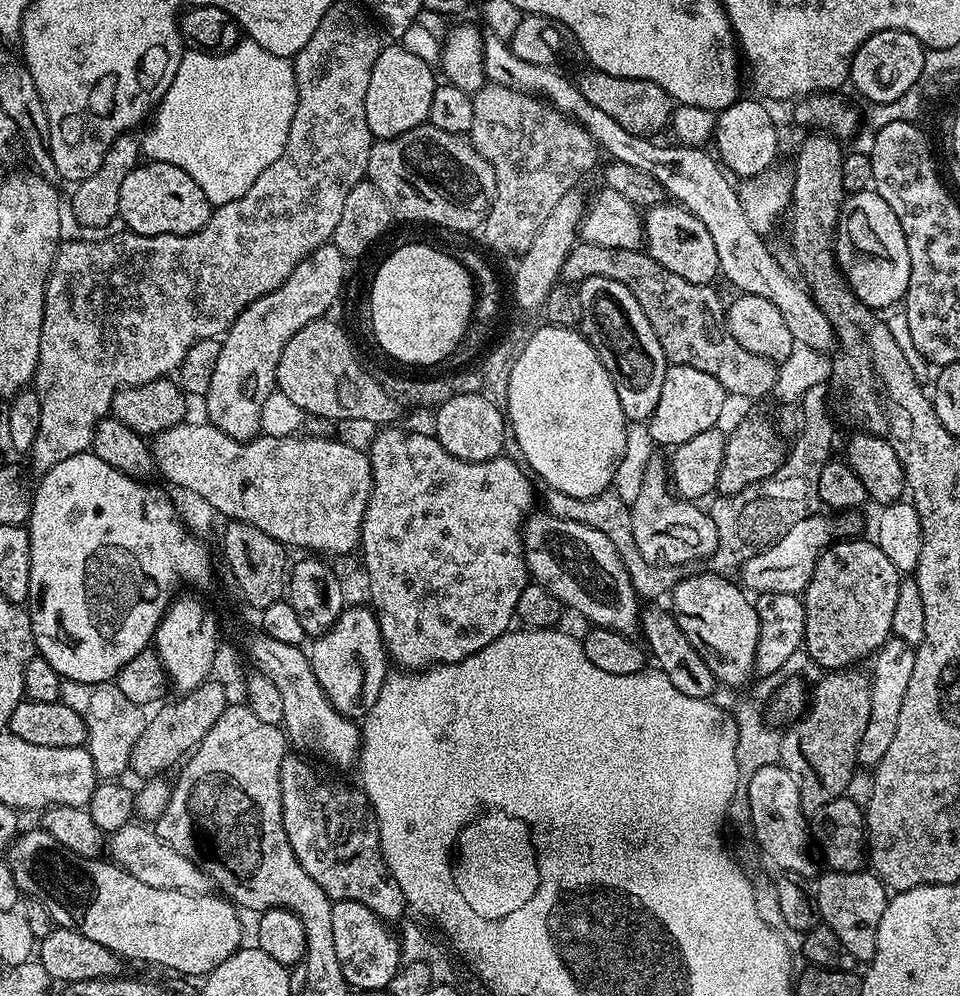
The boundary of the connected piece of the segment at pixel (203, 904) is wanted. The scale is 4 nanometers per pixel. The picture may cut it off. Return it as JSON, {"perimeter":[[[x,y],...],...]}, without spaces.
{"perimeter":[[[36,826],[33,832],[21,831],[8,845],[6,859],[10,870],[14,870],[14,882],[18,882],[21,893],[42,902],[59,927],[74,928],[86,934],[86,938],[98,942],[98,946],[106,946],[106,950],[125,961],[141,960],[144,964],[169,968],[172,971],[169,973],[184,978],[203,978],[242,947],[241,913],[237,905],[223,895],[190,894],[182,890],[157,890],[154,886],[146,886],[146,882],[138,882],[134,874],[126,874],[126,870],[107,859],[75,856],[70,849],[62,846],[62,842],[58,842],[58,838],[44,831],[43,827]]]}

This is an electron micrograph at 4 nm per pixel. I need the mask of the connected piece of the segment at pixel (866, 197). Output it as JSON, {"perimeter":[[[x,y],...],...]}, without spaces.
{"perimeter":[[[875,190],[851,193],[840,207],[840,220],[836,223],[836,262],[841,273],[852,287],[852,293],[868,308],[881,310],[891,304],[899,305],[904,299],[910,282],[910,250],[906,250],[906,234],[902,234],[902,226],[898,226],[898,218],[894,218],[894,210],[882,202]]]}

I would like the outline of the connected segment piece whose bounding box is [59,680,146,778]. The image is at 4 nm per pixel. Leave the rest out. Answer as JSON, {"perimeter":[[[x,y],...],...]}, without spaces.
{"perimeter":[[[64,680],[60,685],[59,701],[70,706],[70,710],[74,710],[74,714],[78,714],[88,727],[86,747],[92,756],[97,777],[120,778],[123,772],[127,773],[134,742],[138,742],[138,734],[142,734],[146,723],[145,709],[130,702],[114,682],[91,684]]]}

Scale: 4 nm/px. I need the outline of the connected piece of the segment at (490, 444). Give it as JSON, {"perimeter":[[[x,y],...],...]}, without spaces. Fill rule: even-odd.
{"perimeter":[[[478,391],[458,394],[435,409],[434,435],[454,458],[462,458],[462,462],[486,462],[505,451],[504,439],[509,439],[510,425],[505,409],[494,406],[483,391]]]}

